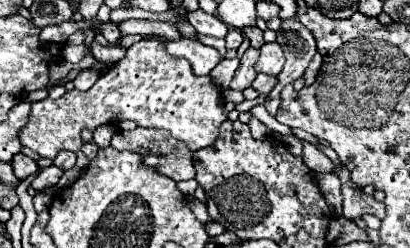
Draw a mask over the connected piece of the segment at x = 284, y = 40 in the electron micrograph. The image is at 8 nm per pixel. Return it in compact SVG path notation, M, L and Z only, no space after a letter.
M284 20L280 26L278 42L284 50L286 63L284 70L278 74L278 84L268 94L268 100L264 102L266 110L276 116L276 110L280 106L280 92L284 86L294 84L298 78L304 76L304 70L308 68L312 56L316 54L316 41L308 28L304 28L298 20Z

